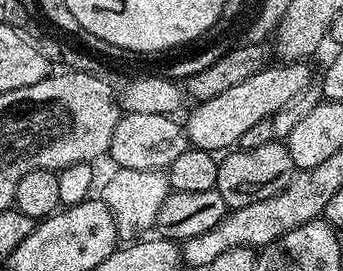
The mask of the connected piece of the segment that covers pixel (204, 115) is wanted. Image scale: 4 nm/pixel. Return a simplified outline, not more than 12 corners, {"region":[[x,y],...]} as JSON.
{"region":[[276,62],[199,101],[189,145],[213,154],[272,120],[307,86],[304,62]]}

